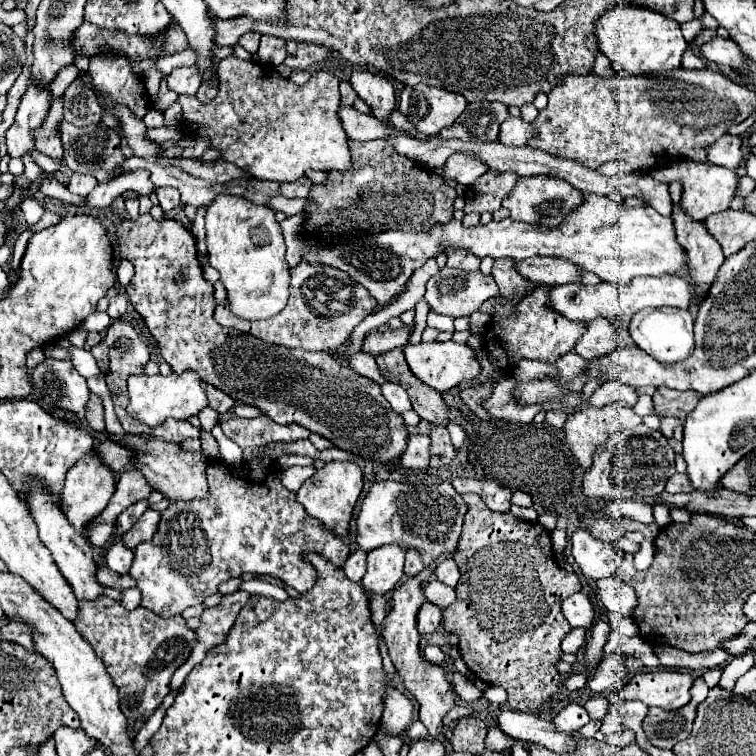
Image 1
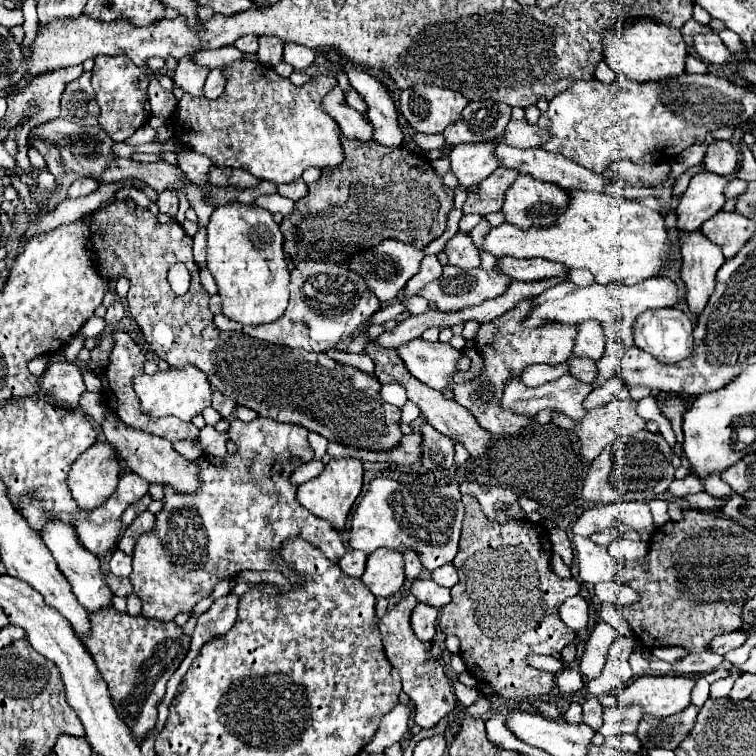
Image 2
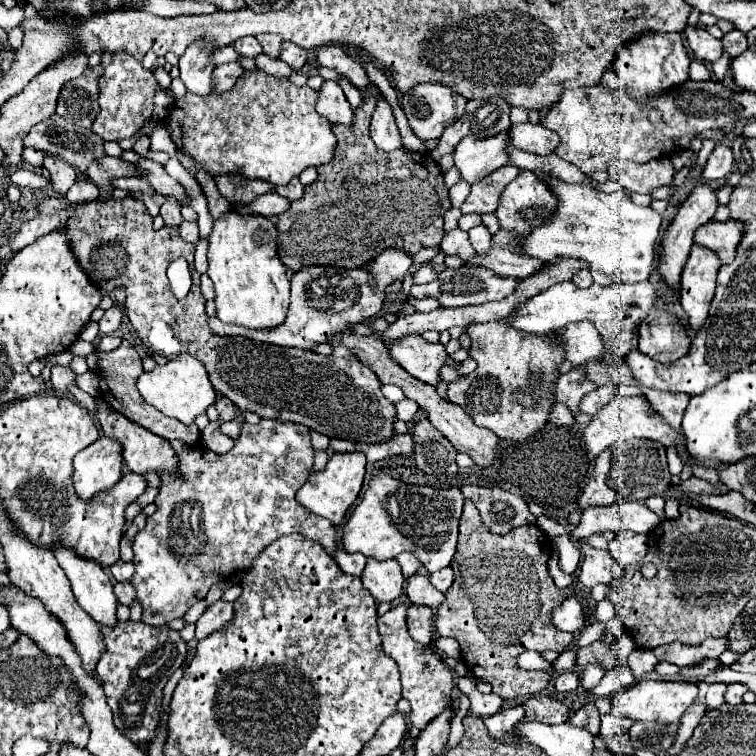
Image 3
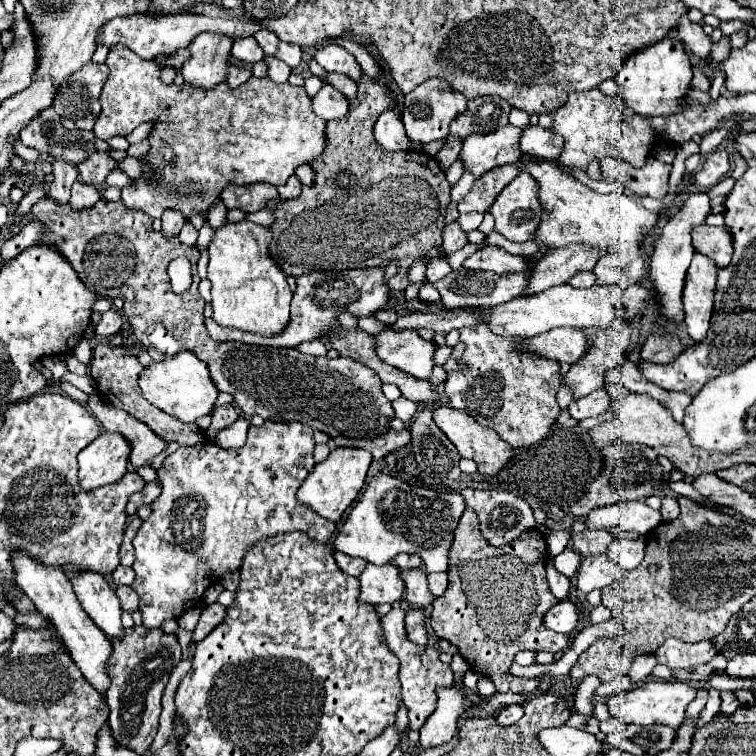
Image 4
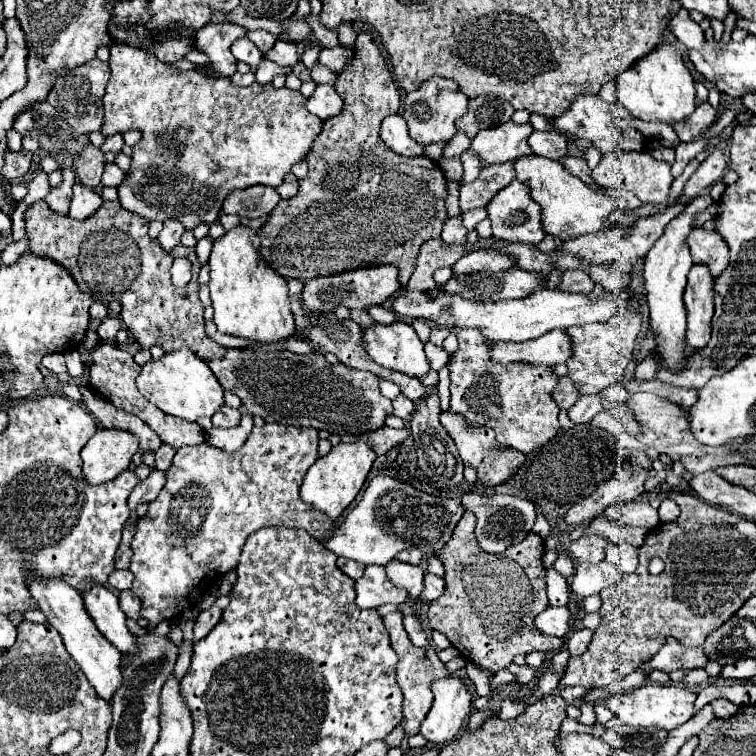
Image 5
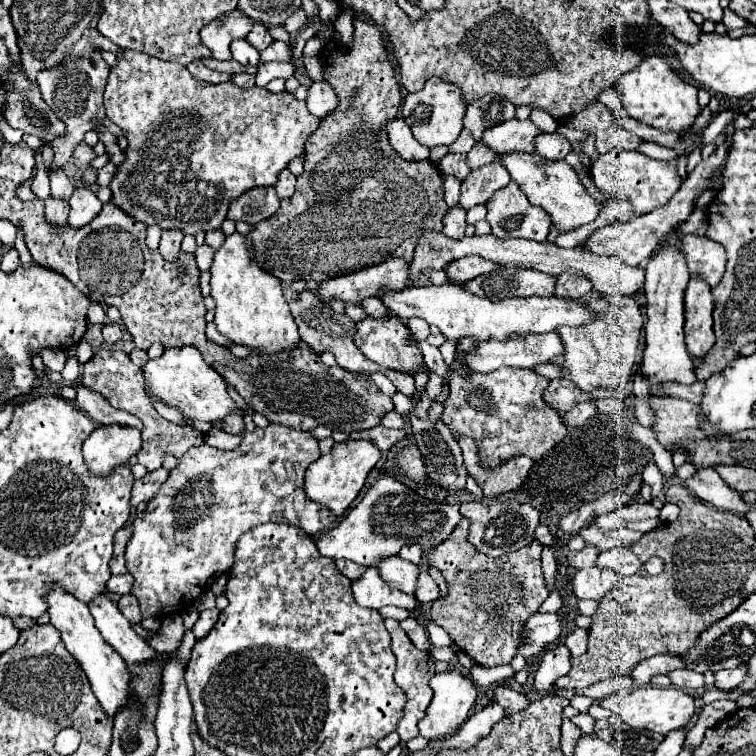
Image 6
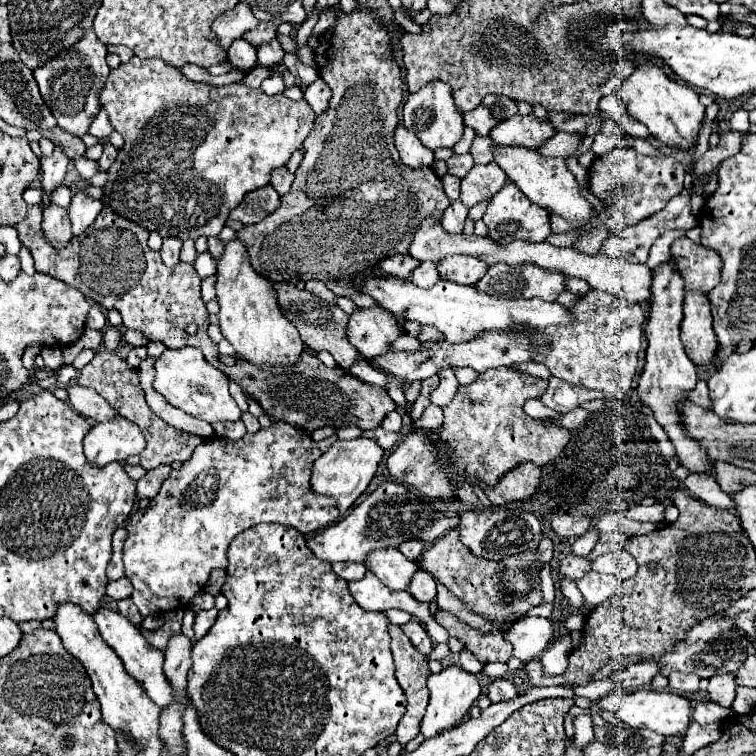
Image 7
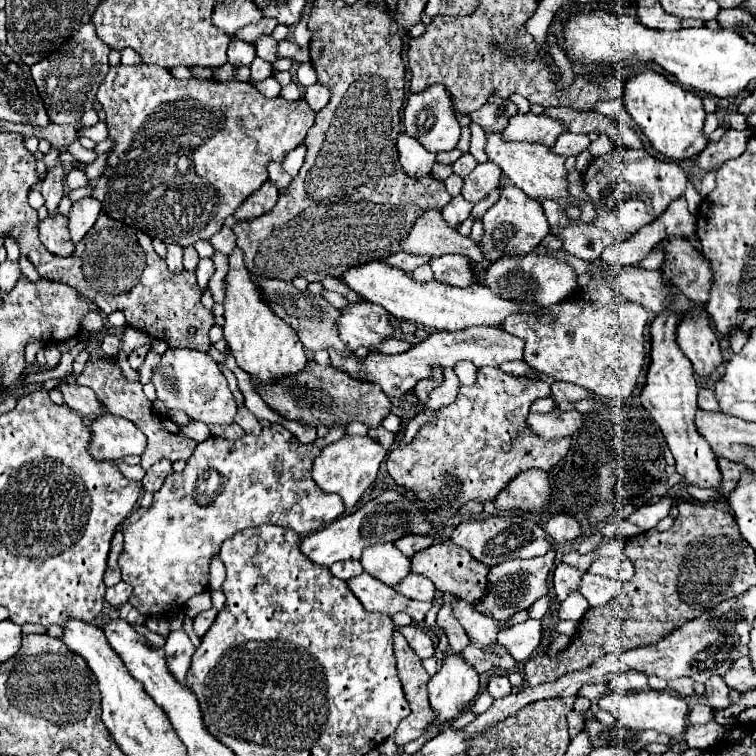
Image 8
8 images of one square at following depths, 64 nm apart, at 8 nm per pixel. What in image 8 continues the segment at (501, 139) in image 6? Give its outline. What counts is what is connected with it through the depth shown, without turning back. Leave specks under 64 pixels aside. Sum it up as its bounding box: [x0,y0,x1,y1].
[502,114,568,146]

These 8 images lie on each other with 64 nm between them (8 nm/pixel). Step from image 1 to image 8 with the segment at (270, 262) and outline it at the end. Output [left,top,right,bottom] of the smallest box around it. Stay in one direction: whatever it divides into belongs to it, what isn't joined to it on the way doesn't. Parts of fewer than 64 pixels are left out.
[224,248,308,386]

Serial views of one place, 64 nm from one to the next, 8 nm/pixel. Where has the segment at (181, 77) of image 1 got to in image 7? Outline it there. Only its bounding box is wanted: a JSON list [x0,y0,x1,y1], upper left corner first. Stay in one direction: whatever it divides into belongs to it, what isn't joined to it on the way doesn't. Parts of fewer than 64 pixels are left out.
[212,2,260,50]

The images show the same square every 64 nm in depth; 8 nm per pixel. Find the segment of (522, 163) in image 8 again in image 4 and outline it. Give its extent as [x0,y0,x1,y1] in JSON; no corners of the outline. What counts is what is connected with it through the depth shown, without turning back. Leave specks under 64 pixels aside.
[522,160,658,284]

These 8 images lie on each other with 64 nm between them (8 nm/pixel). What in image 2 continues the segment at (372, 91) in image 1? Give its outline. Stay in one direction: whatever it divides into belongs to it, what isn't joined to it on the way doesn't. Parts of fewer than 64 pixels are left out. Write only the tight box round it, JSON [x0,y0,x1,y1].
[344,66,404,148]

